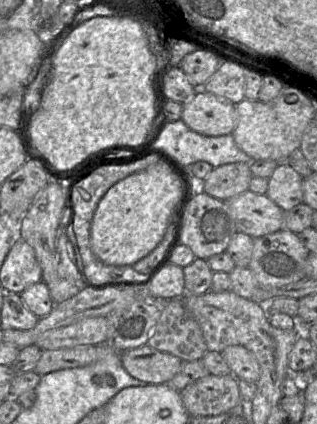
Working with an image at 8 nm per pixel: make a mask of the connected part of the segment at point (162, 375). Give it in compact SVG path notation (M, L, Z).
M147 344L120 352L124 369L147 384L168 383L182 368L184 361Z

